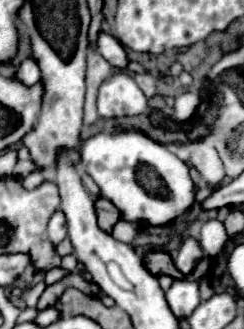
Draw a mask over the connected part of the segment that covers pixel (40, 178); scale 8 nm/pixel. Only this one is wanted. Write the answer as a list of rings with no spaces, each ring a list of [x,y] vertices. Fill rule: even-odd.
[[[35,170],[35,172],[31,172],[27,178],[23,178],[23,186],[25,186],[27,190],[39,188],[43,182],[45,182],[45,174],[43,174],[41,170]]]

